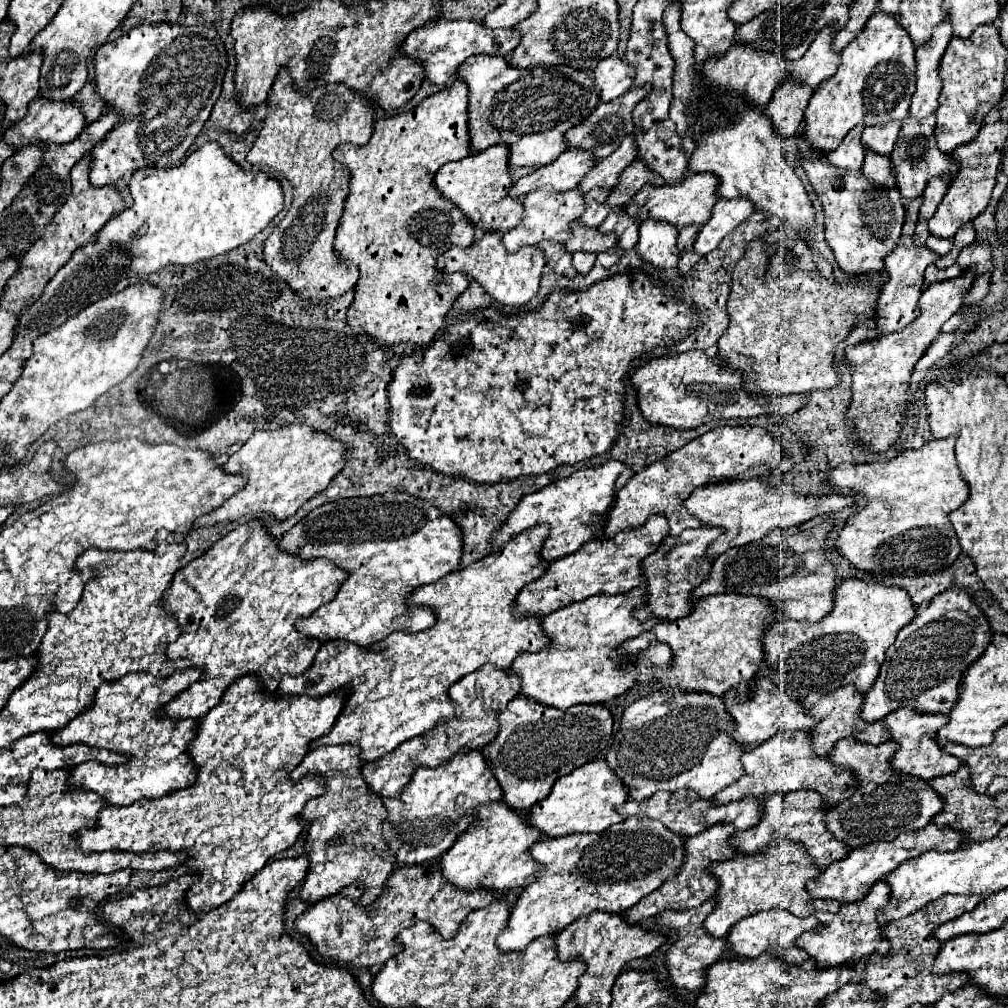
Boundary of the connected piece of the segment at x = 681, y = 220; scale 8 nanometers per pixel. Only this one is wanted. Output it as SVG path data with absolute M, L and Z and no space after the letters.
M695 173L695 175L687 175L677 185L663 185L663 187L645 185L645 189L641 189L641 193L637 193L631 199L627 213L639 221L651 217L657 221L669 221L677 227L685 227L691 223L705 225L715 203L717 203L717 177L713 177L713 173Z

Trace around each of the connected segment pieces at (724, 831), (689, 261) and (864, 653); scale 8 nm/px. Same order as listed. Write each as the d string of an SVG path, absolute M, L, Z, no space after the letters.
M723 823L723 825L713 825L695 837L689 837L685 843L687 857L685 857L685 863L683 863L679 875L665 881L659 889L649 893L649 897L643 897L637 905L633 905L633 909L627 909L625 911L627 921L641 923L643 919L651 919L657 913L663 913L667 909L689 909L689 907L701 905L705 899L711 899L711 895L717 893L717 877L713 877L713 873L709 871L709 865L713 861L733 857L733 849L729 849L729 837L733 837L733 833L735 833L733 825Z
M689 251L687 255L681 255L681 259L679 259L679 265L677 265L677 269L679 269L679 273L681 275L685 275L697 261L701 259L701 255L699 253L693 253L693 251Z
M845 579L839 583L835 591L835 607L829 615L825 615L819 623L807 623L807 621L783 621L781 625L775 623L765 631L765 663L771 669L771 679L787 691L793 699L805 699L809 693L829 693L835 691L847 683L857 685L861 693L867 693L867 689L873 687L873 681L877 679L881 661L885 661L885 651L889 645L893 645L897 633L901 627L913 621L915 617L915 605L909 597L909 593L901 587L887 587L883 583L875 581L863 581L863 579Z

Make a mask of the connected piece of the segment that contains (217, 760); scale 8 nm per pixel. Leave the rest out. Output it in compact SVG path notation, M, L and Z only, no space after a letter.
M253 675L237 679L225 691L221 703L199 721L201 725L197 737L191 741L191 757L199 773L197 783L187 787L189 793L173 791L159 799L139 799L129 807L105 807L99 813L99 827L85 829L74 838L77 848L83 847L86 852L103 852L107 849L133 853L161 849L185 851L193 855L193 859L189 859L185 865L197 867L197 873L201 875L201 885L197 889L189 889L187 893L189 909L203 913L215 908L216 903L213 907L211 901L213 885L219 885L218 906L229 901L243 889L243 883L249 881L249 877L259 873L271 857L289 849L307 827L301 811L309 799L325 793L325 777L319 773L309 773L303 777L303 781L293 781L289 771L301 763L309 751L309 741L329 733L333 721L337 721L337 713L341 713L341 705L345 705L345 693L327 693L325 697L281 697L277 693L265 693L261 681L257 681Z

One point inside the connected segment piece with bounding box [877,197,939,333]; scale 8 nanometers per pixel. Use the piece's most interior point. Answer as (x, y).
(898, 305)

